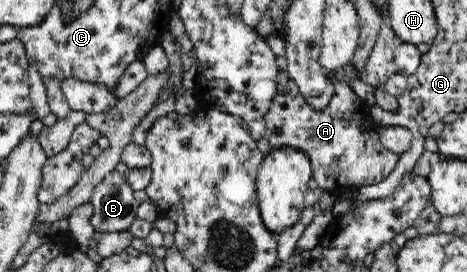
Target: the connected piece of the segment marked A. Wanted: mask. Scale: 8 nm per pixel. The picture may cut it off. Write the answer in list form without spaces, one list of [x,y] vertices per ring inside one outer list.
[[[349,62],[335,75],[334,97],[324,110],[315,111],[295,84],[283,72],[279,73],[275,98],[266,115],[264,137],[273,148],[291,148],[303,152],[312,169],[312,178],[323,189],[335,192],[341,185],[365,186],[383,181],[399,159],[399,154],[383,147],[377,131],[381,128],[369,116],[369,106],[348,85],[350,78],[358,78]]]

